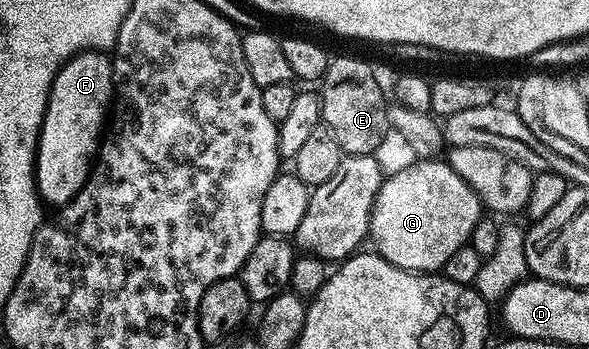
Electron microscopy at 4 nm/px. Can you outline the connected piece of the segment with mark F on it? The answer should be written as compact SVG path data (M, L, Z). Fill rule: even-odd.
M99 50L80 52L63 65L51 84L35 154L35 187L44 205L69 203L91 173L113 100L111 60L103 56Z

